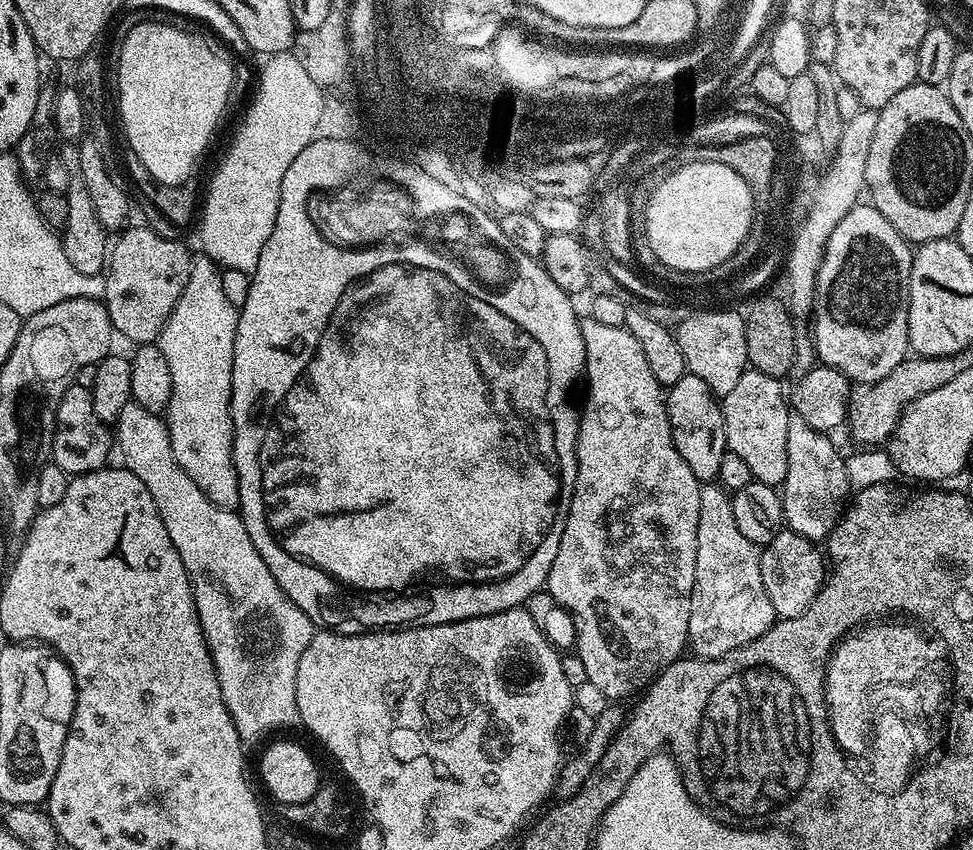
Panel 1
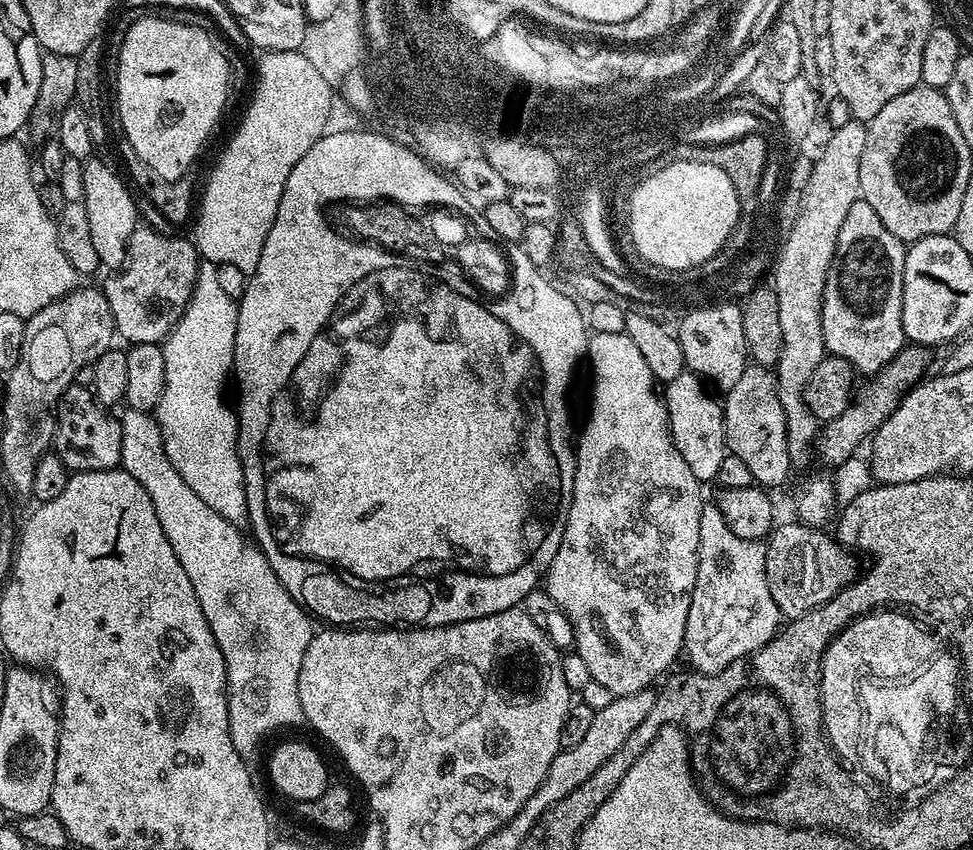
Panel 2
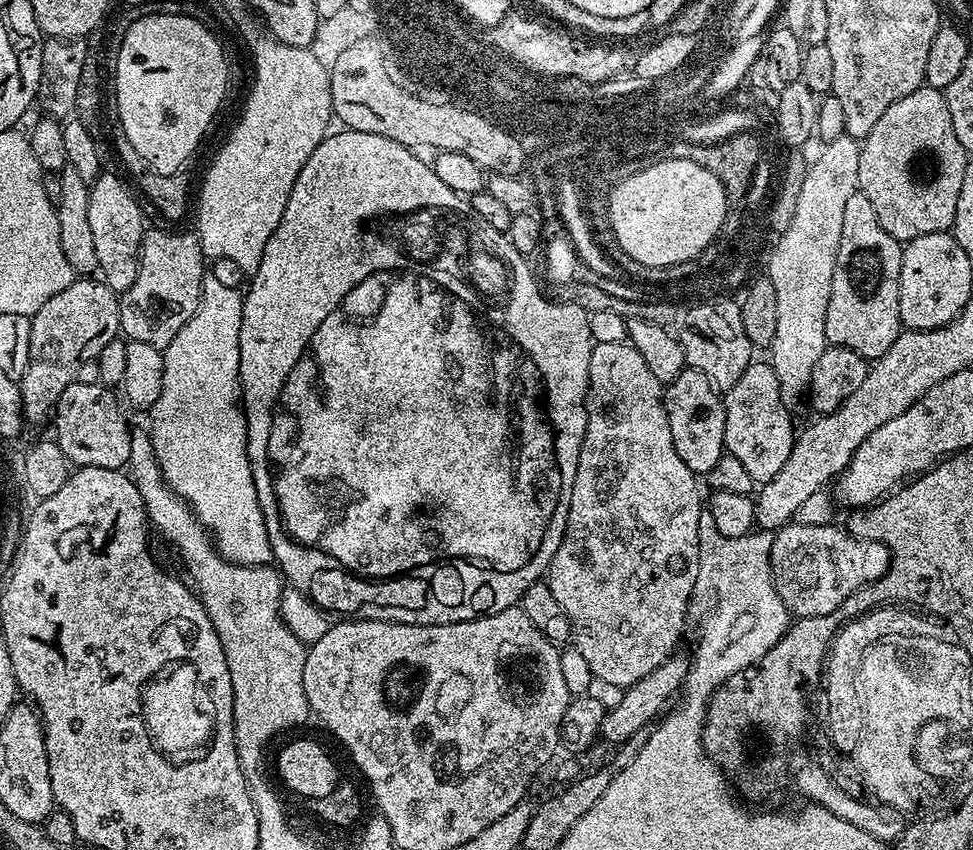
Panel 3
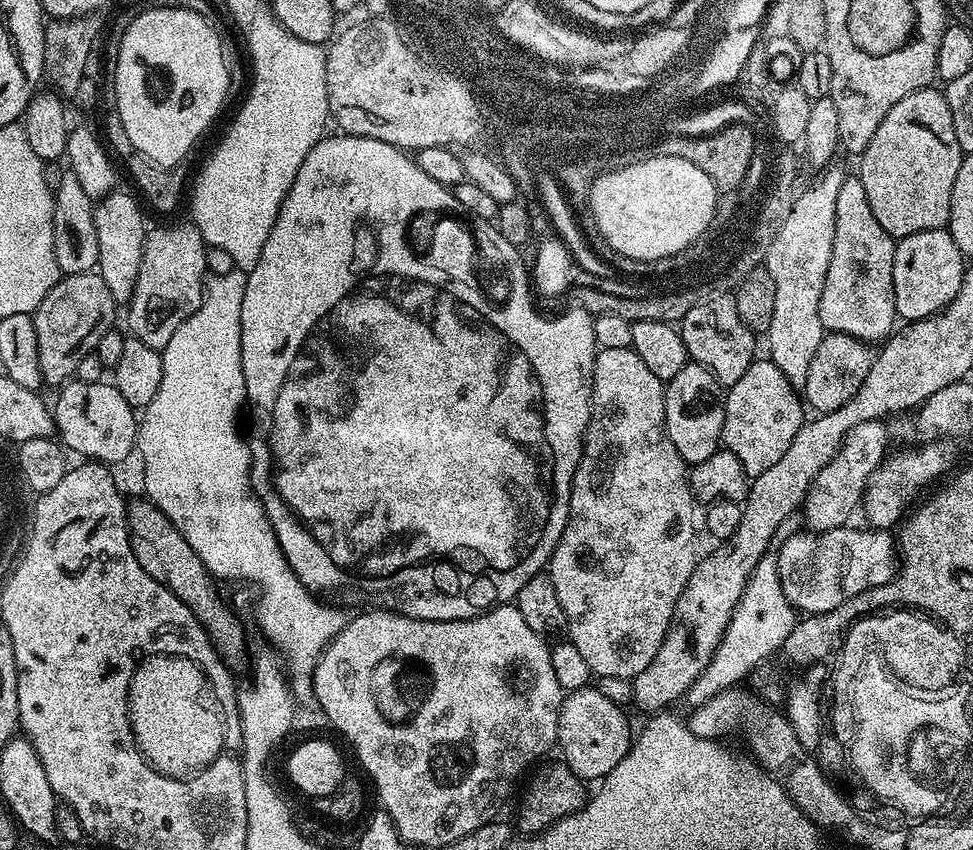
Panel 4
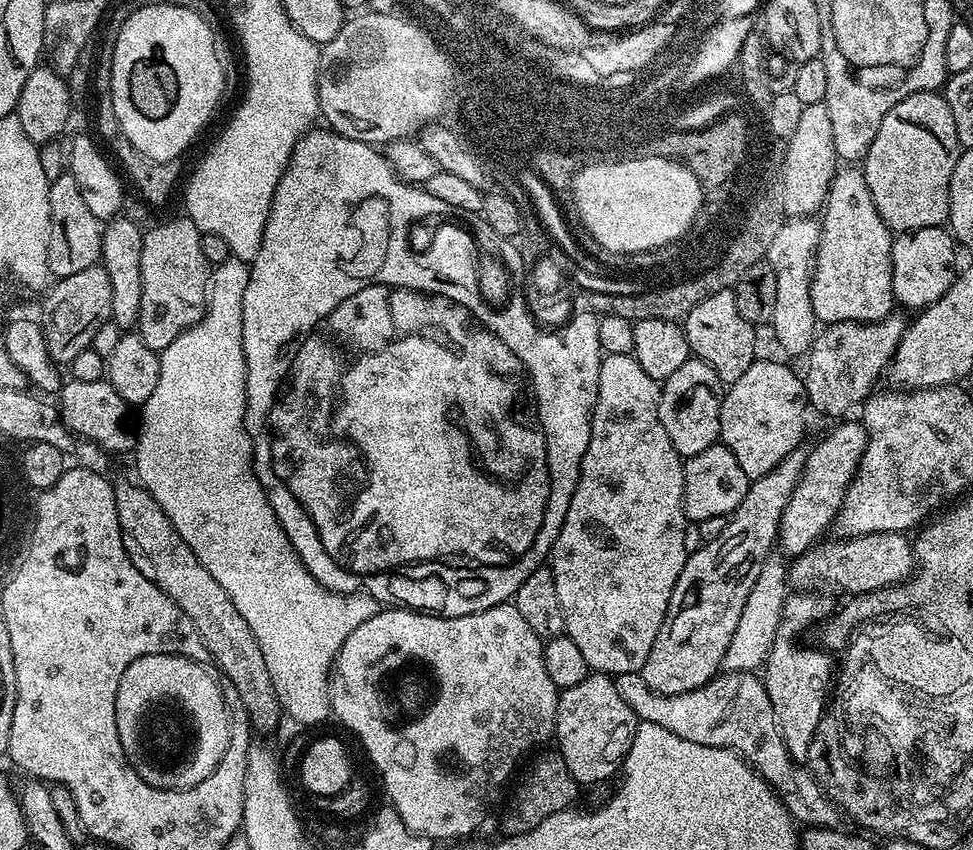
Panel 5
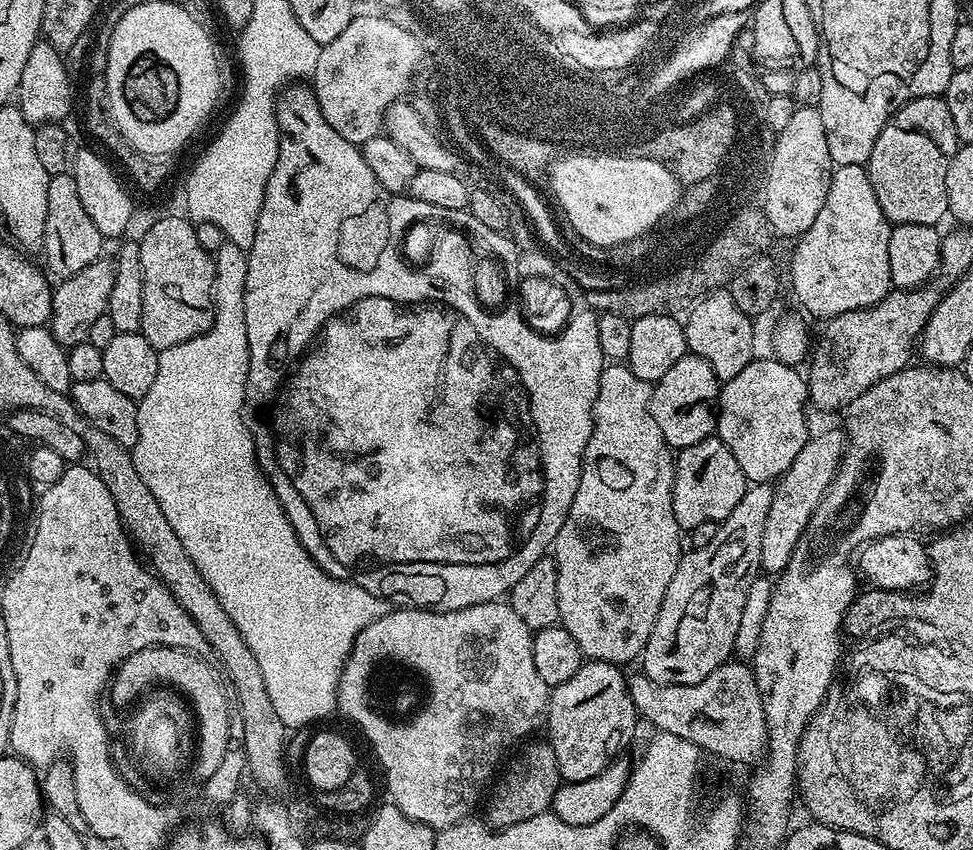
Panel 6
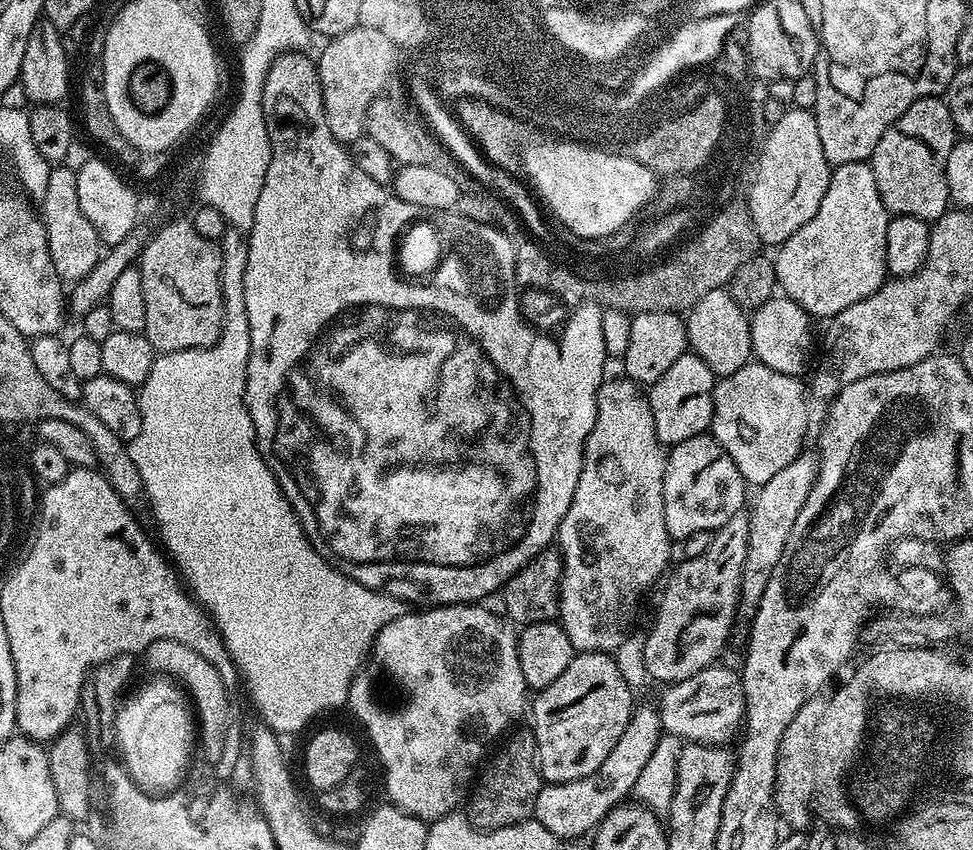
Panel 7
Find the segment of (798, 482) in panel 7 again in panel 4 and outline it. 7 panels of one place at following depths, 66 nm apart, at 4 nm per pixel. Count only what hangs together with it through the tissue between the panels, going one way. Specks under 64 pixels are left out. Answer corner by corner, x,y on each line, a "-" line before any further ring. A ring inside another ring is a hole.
883,419
855,425
845,438
837,453
813,480
808,496
802,505
804,520
814,532
825,532
831,528
842,528
849,523
852,511
861,507
868,481
889,455
888,428

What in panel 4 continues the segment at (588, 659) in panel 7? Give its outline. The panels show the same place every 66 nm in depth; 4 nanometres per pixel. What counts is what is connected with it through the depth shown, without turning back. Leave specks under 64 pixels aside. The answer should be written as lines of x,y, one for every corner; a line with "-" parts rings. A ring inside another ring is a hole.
589,686
579,688
576,692
565,695
560,713
558,714
558,752
562,755
563,763
568,769
585,782
603,781
604,777
626,758
626,754
632,748
634,728
628,725
624,717
625,709
621,705
610,702
601,694
599,687

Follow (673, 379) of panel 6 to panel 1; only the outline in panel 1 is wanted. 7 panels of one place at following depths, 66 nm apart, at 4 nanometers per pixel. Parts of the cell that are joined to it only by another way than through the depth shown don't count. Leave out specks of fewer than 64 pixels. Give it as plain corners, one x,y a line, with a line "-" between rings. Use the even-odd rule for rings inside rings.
686,374
682,378
678,378
678,382
674,382
672,388
667,389
666,403
674,446
678,450
678,454
682,454
682,462
686,462
686,466
690,466
690,470
694,470
697,480
701,482
715,481
718,466
722,466
722,458
728,451
726,434
724,433
724,410
721,401
712,393
710,386
706,386
706,382
702,382
702,378

